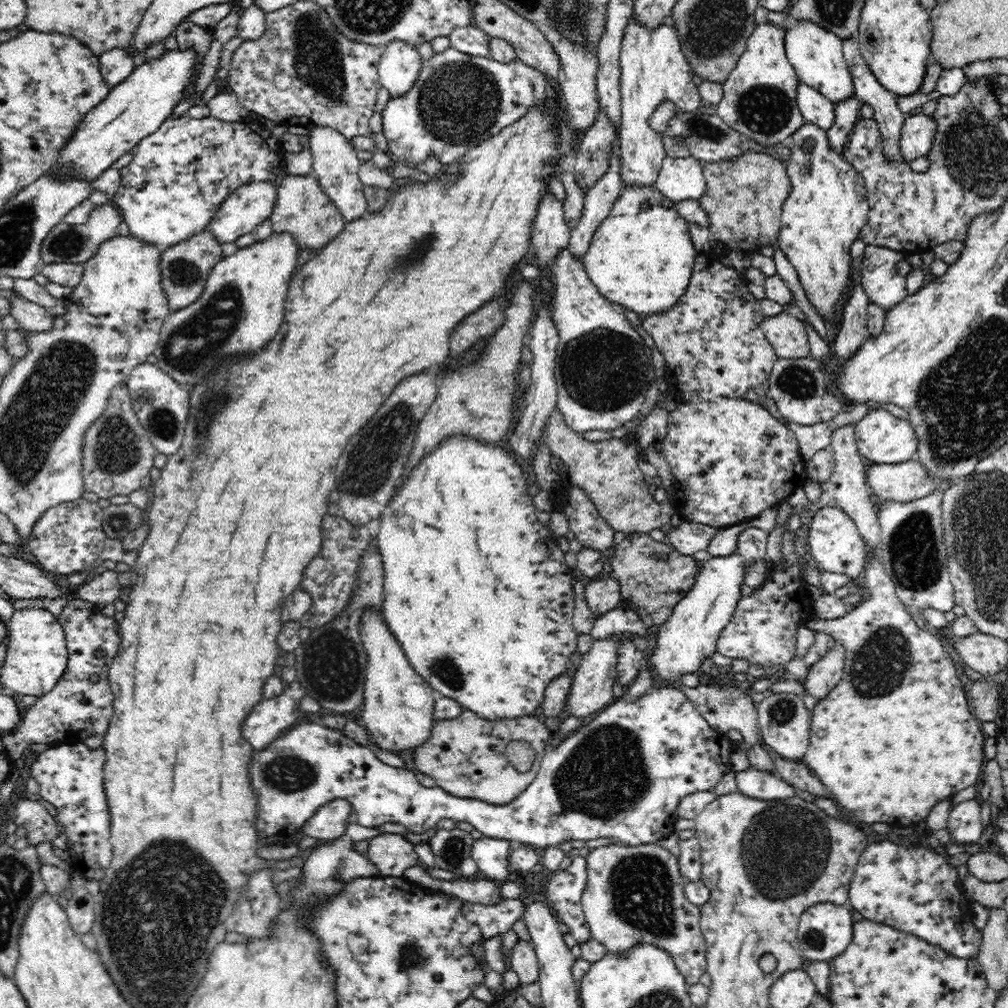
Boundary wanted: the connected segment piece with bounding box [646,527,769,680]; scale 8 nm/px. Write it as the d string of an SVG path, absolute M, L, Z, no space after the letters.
M746 528L738 535L737 546L732 553L700 563L696 582L688 594L676 602L672 614L653 637L646 665L654 668L654 680L678 680L682 674L697 674L704 658L718 651L718 637L744 596L744 575L752 565L764 560L768 535L760 528Z

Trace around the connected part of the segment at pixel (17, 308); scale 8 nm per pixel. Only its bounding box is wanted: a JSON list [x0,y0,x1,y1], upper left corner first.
[10,297,55,332]

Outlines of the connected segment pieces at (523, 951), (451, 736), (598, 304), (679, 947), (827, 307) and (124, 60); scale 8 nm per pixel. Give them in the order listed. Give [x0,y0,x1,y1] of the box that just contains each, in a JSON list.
[[506,937,540,984],[413,708,549,805],[548,249,656,432],[581,842,707,984],[778,122,869,320],[99,48,135,87]]

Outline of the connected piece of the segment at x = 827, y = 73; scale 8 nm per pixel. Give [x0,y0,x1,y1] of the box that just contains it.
[785,18,855,102]

